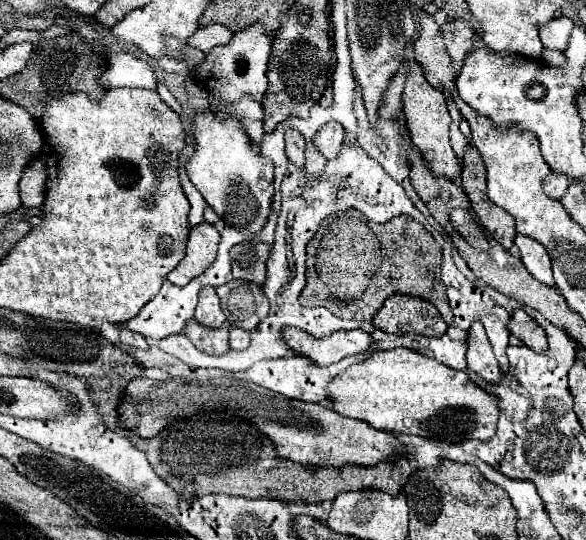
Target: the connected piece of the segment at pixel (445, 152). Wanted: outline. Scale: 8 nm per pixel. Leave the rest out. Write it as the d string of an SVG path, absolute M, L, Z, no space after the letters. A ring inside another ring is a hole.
M412 62L404 86L404 116L406 116L406 126L410 132L412 144L418 148L422 158L428 162L430 170L434 176L446 176L450 180L460 178L460 164L458 158L450 146L448 138L448 126L450 126L450 114L446 108L446 98L440 90L428 84L428 80L422 74L422 68Z

